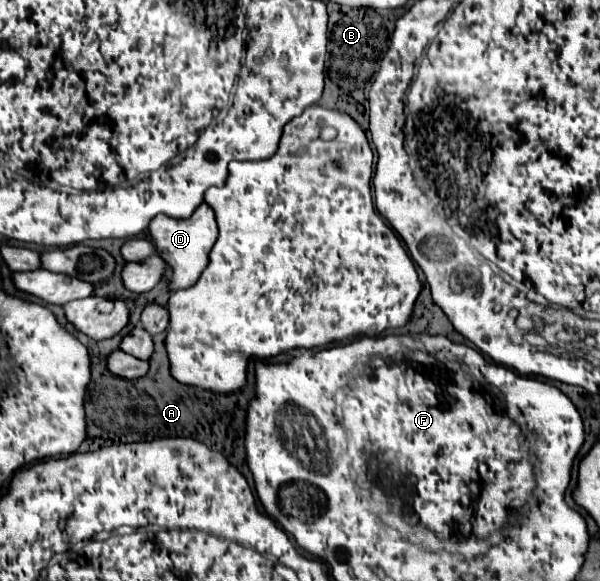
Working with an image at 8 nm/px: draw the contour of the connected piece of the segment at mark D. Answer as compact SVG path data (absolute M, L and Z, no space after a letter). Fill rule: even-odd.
M201 203L197 207L197 211L187 217L187 219L173 219L167 215L157 215L151 223L149 223L149 233L157 245L159 255L169 263L173 275L171 275L171 289L187 289L191 287L199 275L203 273L203 269L209 263L209 251L217 239L217 221L215 221L215 213L207 203Z

